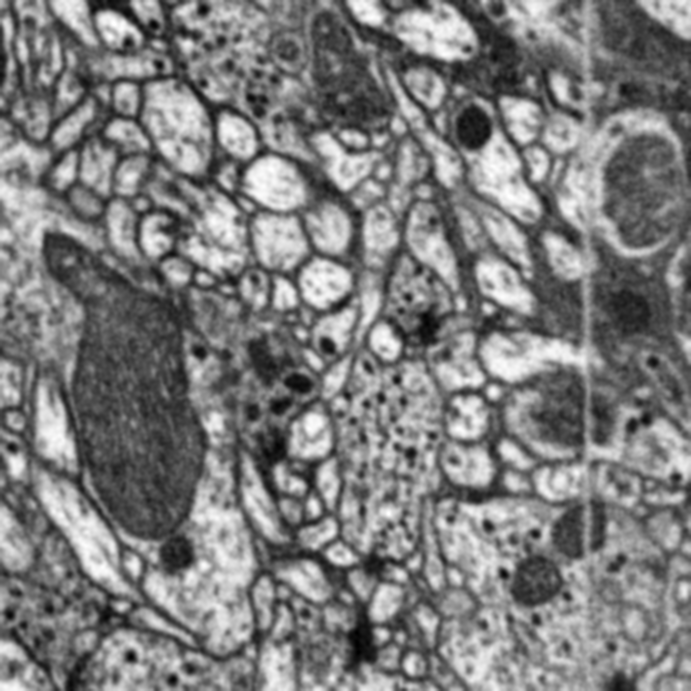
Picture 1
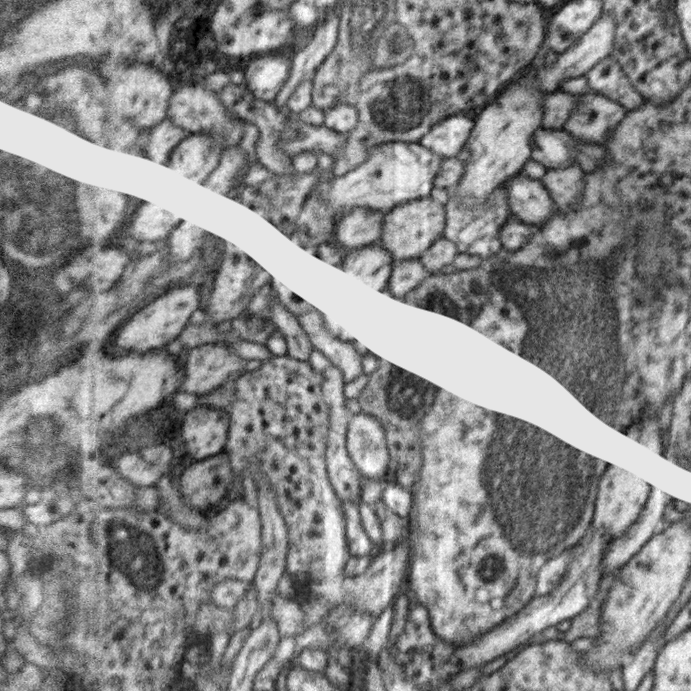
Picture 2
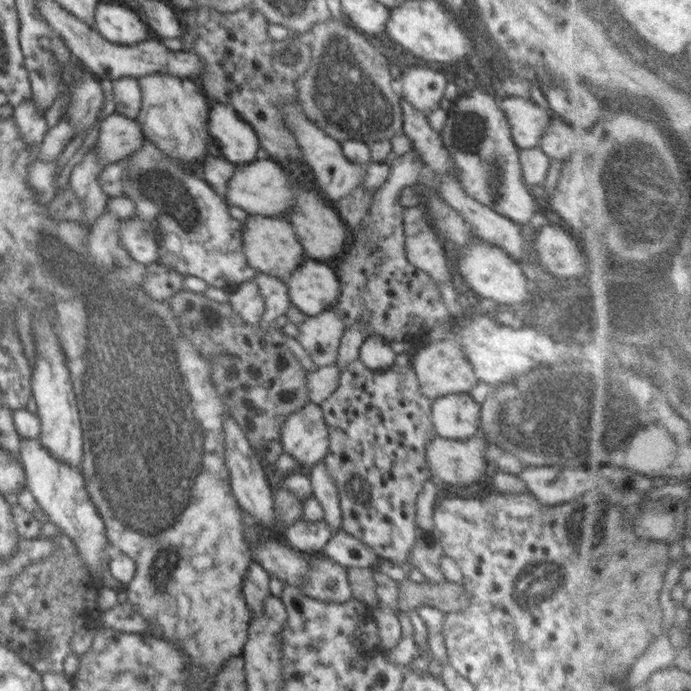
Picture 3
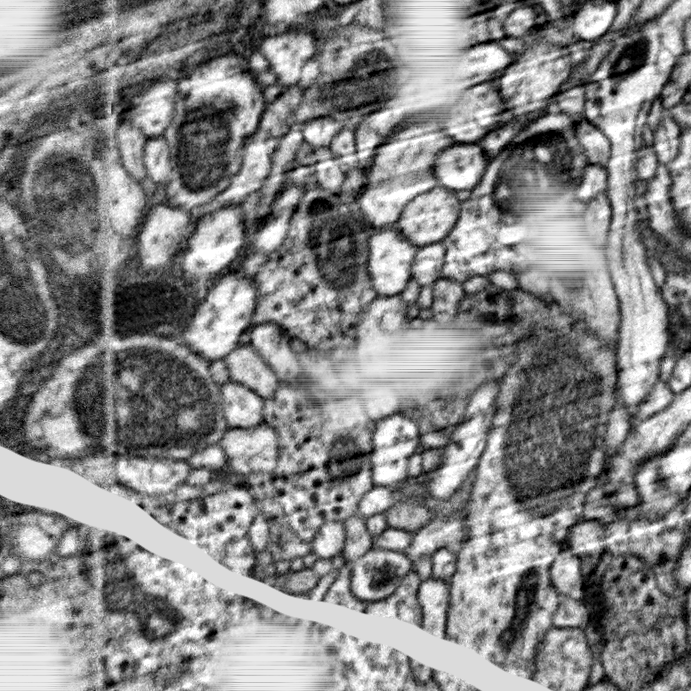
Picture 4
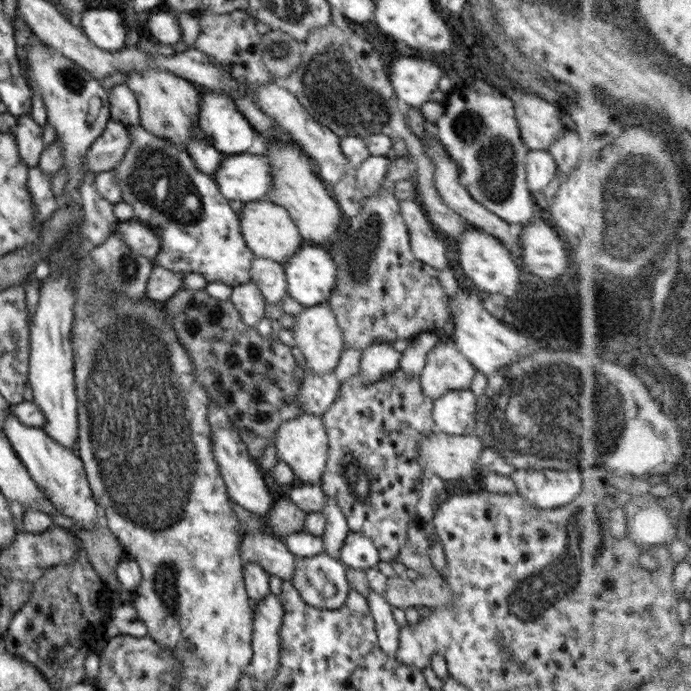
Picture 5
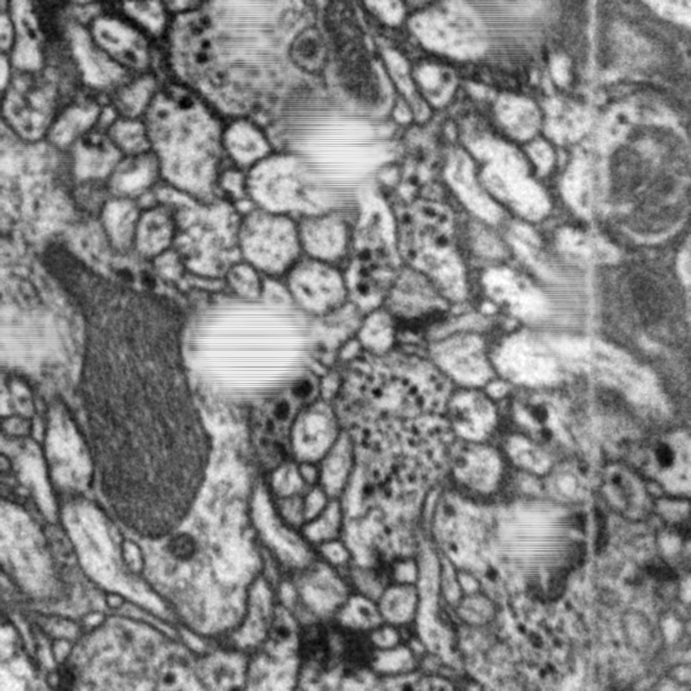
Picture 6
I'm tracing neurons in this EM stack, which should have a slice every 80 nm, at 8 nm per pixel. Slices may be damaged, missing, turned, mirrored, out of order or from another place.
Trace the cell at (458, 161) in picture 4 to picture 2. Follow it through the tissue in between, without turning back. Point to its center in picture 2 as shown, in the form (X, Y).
(399, 171)

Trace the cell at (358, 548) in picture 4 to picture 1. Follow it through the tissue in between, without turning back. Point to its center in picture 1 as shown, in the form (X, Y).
(325, 479)

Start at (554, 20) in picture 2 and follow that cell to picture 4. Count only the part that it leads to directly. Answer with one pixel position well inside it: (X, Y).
(591, 18)

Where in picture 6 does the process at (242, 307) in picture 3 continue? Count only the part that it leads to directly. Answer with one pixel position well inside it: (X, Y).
(245, 281)

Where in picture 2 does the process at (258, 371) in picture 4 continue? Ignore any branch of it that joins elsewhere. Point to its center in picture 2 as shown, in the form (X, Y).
(207, 365)

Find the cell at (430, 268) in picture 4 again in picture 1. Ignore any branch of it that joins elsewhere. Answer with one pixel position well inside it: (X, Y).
(285, 297)

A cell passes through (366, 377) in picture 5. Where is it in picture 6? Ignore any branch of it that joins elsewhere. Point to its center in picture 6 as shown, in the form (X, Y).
(378, 335)

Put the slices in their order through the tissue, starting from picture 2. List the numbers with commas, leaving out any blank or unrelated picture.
2, 6, 1, 3, 5, 4

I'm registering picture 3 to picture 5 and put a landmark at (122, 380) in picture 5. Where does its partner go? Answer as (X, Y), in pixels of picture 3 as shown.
(124, 383)

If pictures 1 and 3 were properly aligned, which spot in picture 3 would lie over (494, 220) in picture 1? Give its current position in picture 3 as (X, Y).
(492, 221)

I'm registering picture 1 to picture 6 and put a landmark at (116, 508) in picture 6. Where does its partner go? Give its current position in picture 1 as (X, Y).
(111, 511)

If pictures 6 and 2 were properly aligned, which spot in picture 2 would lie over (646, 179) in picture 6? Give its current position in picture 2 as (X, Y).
(41, 202)

